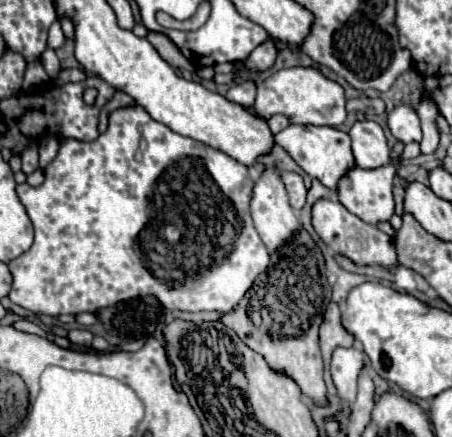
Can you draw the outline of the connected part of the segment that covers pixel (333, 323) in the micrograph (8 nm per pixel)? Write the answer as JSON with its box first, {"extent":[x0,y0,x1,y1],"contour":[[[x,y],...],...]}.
{"extent":[319,302,355,368],"contour":[[[329,302],[325,314],[323,314],[323,322],[321,322],[321,330],[319,330],[319,338],[321,338],[321,352],[323,352],[323,360],[325,360],[325,368],[329,368],[329,360],[331,360],[331,352],[337,346],[353,346],[355,338],[353,334],[349,334],[343,324],[341,324],[341,310],[335,302]]]}

